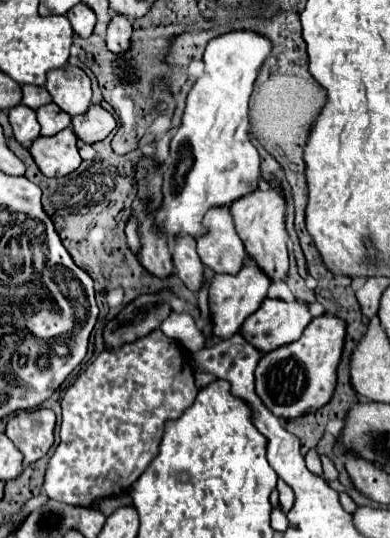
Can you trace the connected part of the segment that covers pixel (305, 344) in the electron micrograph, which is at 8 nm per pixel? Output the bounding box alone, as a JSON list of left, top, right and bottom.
[256,315,346,419]

